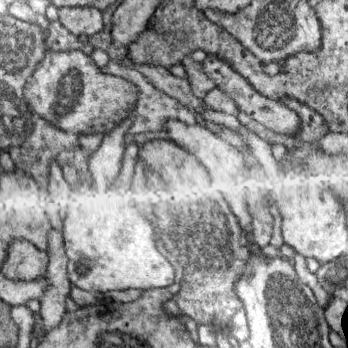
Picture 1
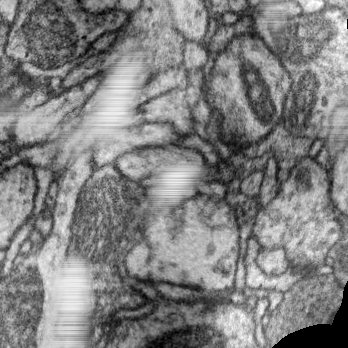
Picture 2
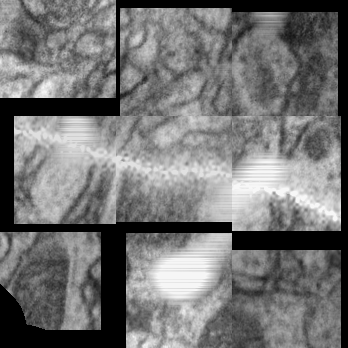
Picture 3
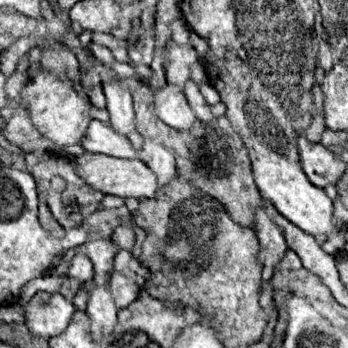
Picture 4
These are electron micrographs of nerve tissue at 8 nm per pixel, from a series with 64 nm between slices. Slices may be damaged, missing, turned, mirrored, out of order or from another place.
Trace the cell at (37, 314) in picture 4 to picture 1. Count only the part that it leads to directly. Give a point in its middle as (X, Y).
(24, 263)

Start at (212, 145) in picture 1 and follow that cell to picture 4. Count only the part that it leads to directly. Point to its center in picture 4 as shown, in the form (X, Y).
(98, 138)

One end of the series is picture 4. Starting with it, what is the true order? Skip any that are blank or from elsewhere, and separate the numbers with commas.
4, 3, 2, 1

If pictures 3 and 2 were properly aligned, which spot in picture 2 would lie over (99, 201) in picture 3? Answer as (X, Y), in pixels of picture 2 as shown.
(45, 221)

